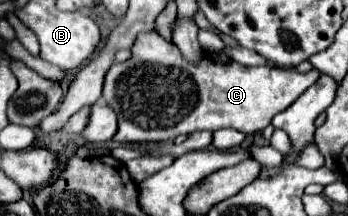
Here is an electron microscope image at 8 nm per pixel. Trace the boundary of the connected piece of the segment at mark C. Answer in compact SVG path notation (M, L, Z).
M141 33L131 47L133 57L125 63L111 65L105 75L103 99L109 107L115 109L119 117L119 131L113 137L119 143L145 143L145 141L169 141L183 133L193 131L217 131L223 127L237 129L241 133L257 133L263 131L271 119L285 111L303 91L307 91L319 79L319 71L311 69L307 73L297 73L293 69L275 69L275 67L245 67L239 63L215 63L213 55L207 53L197 65L185 61L175 47L175 43L167 43L157 33Z

